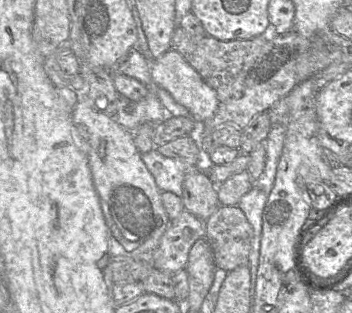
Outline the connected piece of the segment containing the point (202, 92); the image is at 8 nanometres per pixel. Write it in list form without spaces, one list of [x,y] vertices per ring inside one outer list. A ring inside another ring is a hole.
[[[170,49],[159,58],[151,59],[150,73],[153,84],[168,91],[176,100],[176,102],[188,109],[191,117],[197,122],[209,121],[215,114],[219,105],[219,100],[217,98],[216,92],[204,81],[200,74],[178,52]]]

